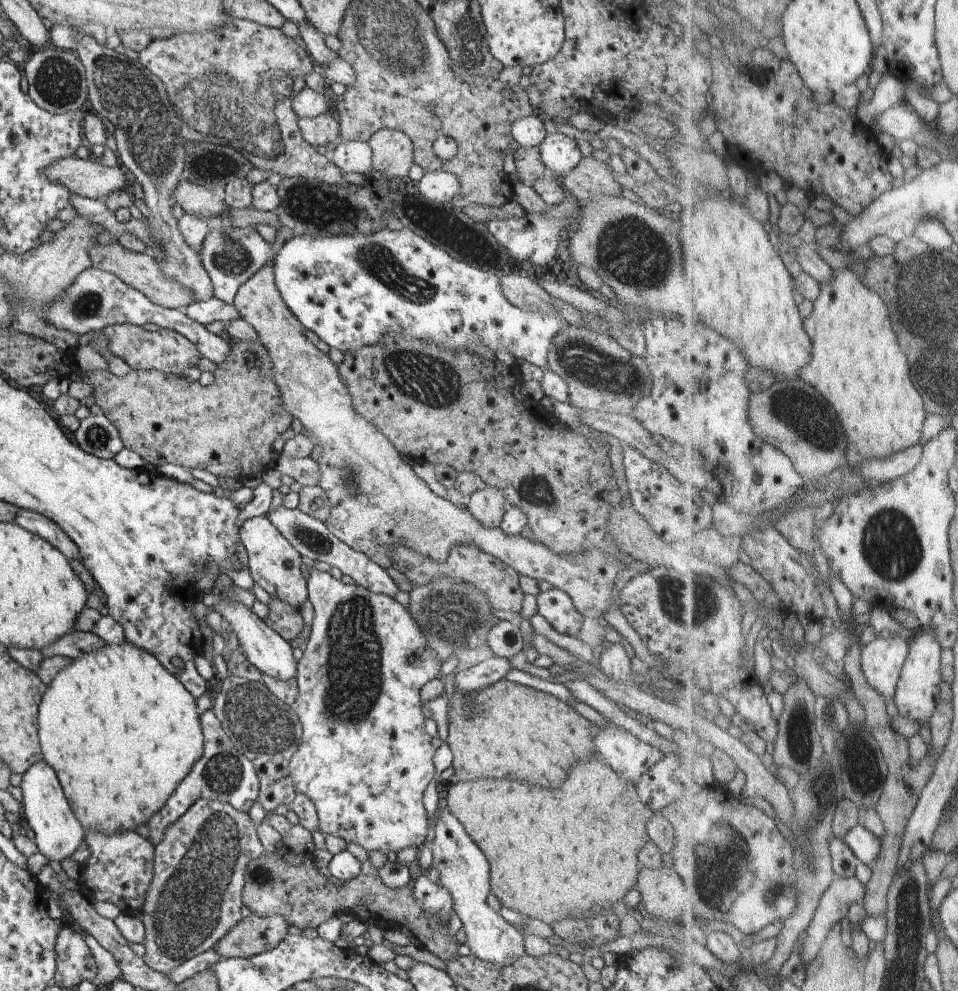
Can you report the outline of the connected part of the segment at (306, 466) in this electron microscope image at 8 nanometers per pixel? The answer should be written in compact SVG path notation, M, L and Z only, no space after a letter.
M281 454L274 467L277 468L283 475L288 474L299 482L302 487L313 487L318 485L321 480L321 470L317 460L312 457L304 457L291 459L284 454Z

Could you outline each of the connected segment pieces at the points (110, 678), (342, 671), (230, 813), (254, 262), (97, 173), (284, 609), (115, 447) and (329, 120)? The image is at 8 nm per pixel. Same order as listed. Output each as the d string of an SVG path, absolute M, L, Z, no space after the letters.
M125 642L120 645L105 644L101 649L86 653L79 659L71 660L71 663L63 668L55 677L50 686L47 687L39 704L37 716L37 732L44 761L46 761L56 772L58 780L62 785L64 794L81 822L84 832L94 831L105 835L113 835L122 831L134 831L142 824L147 824L149 818L157 813L176 790L176 787L188 776L190 769L203 753L203 732L200 724L200 714L196 709L195 698L182 686L182 683L172 676L156 660L156 657L144 649Z
M316 565L311 566L310 576L307 579L308 600L314 608L314 617L311 632L303 650L302 658L297 662L297 689L294 709L301 722L302 736L297 751L292 756L288 766L291 779L294 781L298 792L308 795L314 802L319 818L319 830L324 835L333 834L343 838L347 843L354 842L367 850L381 850L384 853L400 852L405 848L417 848L426 840L426 835L431 832L432 818L426 814L422 796L432 778L436 778L436 769L432 757L436 748L432 745L432 737L424 729L424 713L422 712L423 700L421 688L427 682L438 677L441 660L427 645L425 632L419 627L407 608L398 603L394 597L373 593L371 590L357 584L344 584L340 579L319 571Z
M198 799L177 821L170 824L164 831L162 840L157 844L154 851L154 878L147 890L144 904L140 912L138 912L138 916L145 926L145 939L143 942L145 955L143 959L152 970L170 975L171 972L184 961L189 961L197 954L214 948L217 942L226 935L227 932L230 932L230 929L233 929L235 924L238 924L238 921L242 920L240 908L242 908L243 905L241 894L243 884L245 883L245 868L250 861L261 857L263 853L266 852L257 835L257 828L258 825L252 821L252 818L246 811L234 808L229 802L222 802L218 799Z
M255 225L215 228L206 235L199 252L200 261L211 278L214 297L227 303L232 303L239 287L276 256L272 244L262 239Z
M76 154L55 160L43 176L66 187L72 195L96 200L104 200L116 189L129 188L133 180L120 164L106 167L95 157L82 159Z
M274 598L267 606L269 608L268 617L263 621L288 642L298 637L304 627L300 612L296 612L298 609Z
M89 415L82 419L73 433L84 452L101 459L114 459L124 447L118 430L104 415Z
M330 112L314 118L299 117L297 123L304 140L312 147L325 146L339 136L339 122L334 120Z

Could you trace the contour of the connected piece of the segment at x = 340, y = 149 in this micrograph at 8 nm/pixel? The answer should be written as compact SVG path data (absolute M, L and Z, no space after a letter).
M342 140L329 157L343 172L366 175L366 172L372 170L372 151L368 141Z

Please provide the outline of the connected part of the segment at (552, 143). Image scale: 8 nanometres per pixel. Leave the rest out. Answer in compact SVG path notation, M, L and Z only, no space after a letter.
M561 132L546 136L538 147L543 165L559 180L582 158L578 142Z

